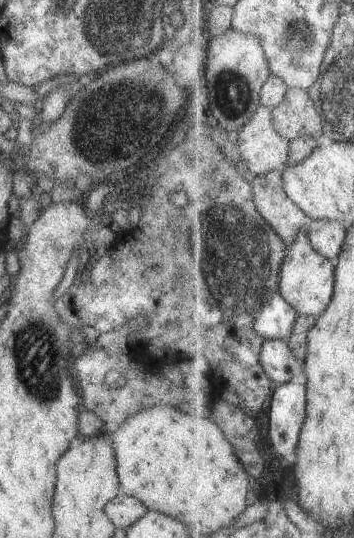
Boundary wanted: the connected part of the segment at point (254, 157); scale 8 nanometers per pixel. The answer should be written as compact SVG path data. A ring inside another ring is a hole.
M260 105L250 121L237 132L232 139L238 145L242 159L246 161L248 169L256 175L267 174L270 170L284 167L288 161L290 142L280 135L273 124L273 108Z

